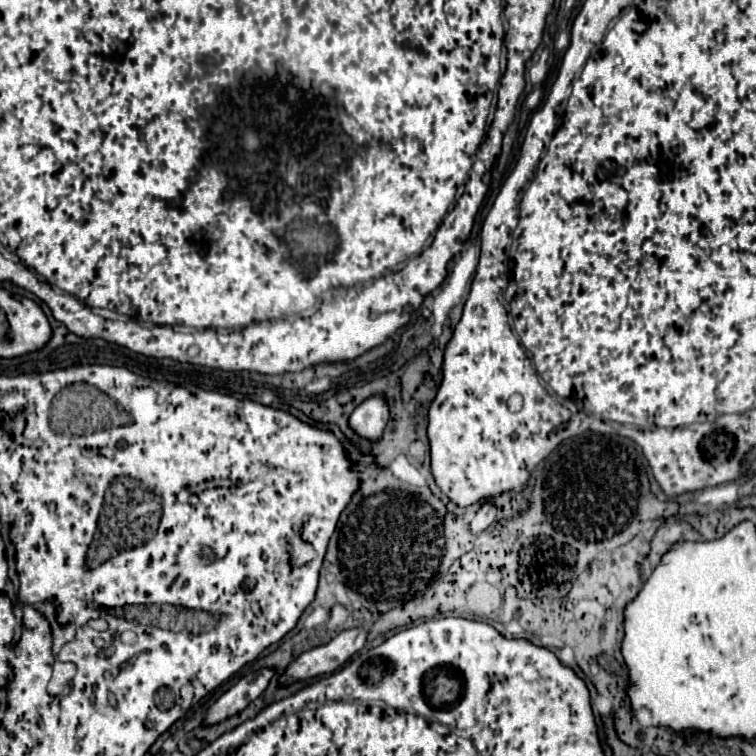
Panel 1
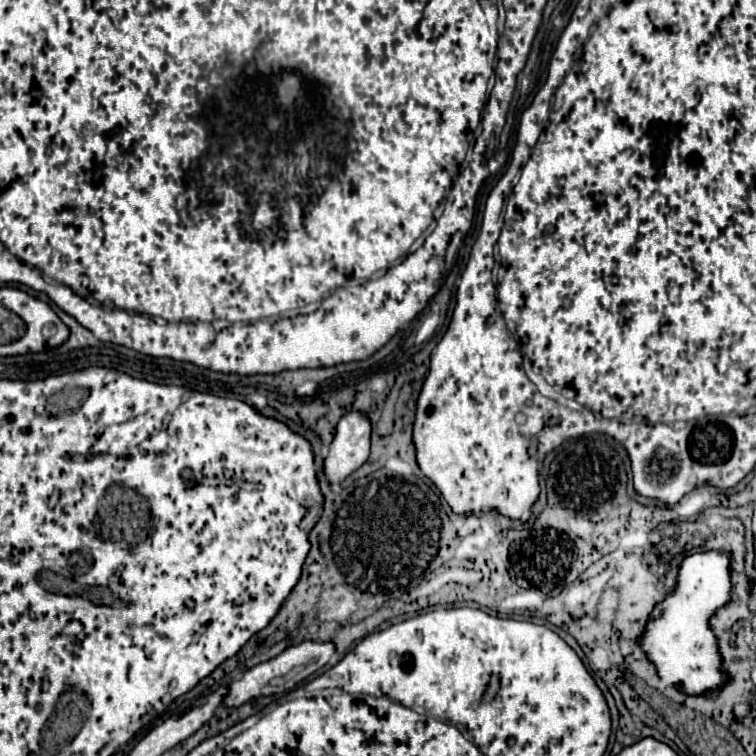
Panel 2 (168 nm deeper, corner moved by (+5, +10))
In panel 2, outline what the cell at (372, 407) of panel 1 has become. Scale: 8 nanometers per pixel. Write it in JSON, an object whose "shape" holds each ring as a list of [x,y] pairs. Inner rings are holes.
{"shape":[[[349,411],[339,419],[331,451],[325,457],[325,473],[331,483],[343,481],[369,457],[371,419],[363,411]]]}

